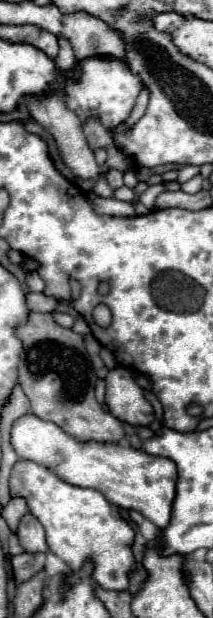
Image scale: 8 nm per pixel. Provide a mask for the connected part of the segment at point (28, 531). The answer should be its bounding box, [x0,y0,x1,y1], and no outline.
[16,513,48,553]

